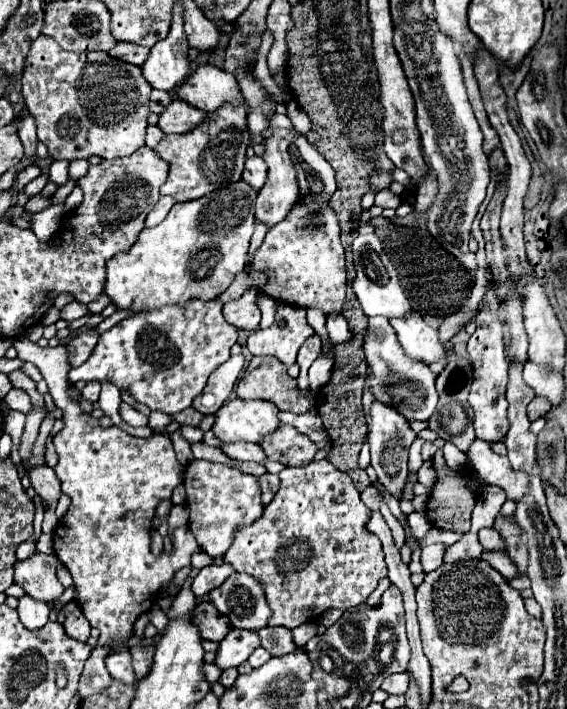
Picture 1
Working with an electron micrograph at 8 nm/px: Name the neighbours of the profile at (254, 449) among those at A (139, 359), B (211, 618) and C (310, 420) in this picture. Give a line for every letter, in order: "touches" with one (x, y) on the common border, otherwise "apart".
A: apart
B: apart
C: apart

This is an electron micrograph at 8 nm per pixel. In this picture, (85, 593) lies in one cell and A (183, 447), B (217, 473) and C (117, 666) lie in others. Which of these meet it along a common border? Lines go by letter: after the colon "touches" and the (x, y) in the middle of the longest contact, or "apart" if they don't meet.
A: touches (175, 452)
B: touches (183, 474)
C: touches (117, 651)

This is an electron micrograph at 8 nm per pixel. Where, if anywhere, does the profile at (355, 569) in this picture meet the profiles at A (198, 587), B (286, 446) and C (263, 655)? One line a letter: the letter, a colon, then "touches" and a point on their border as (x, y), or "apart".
A: touches (230, 564)
B: touches (299, 466)
C: apart

